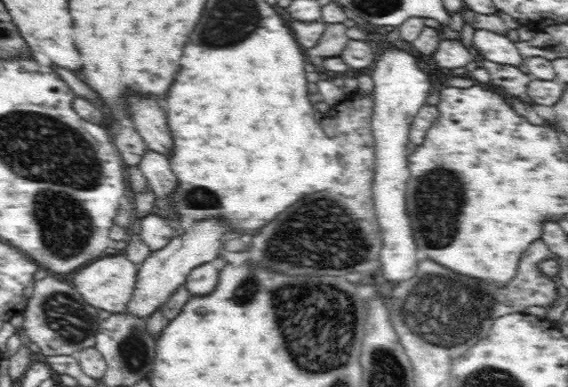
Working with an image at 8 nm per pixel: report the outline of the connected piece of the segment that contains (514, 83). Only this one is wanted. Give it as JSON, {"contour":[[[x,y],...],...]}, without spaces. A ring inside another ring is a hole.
{"contour":[[[483,60],[483,67],[491,75],[490,84],[499,89],[504,97],[517,97],[524,103],[532,103],[532,98],[528,96],[528,85],[533,77],[522,72],[513,65],[502,65],[488,60]]]}

